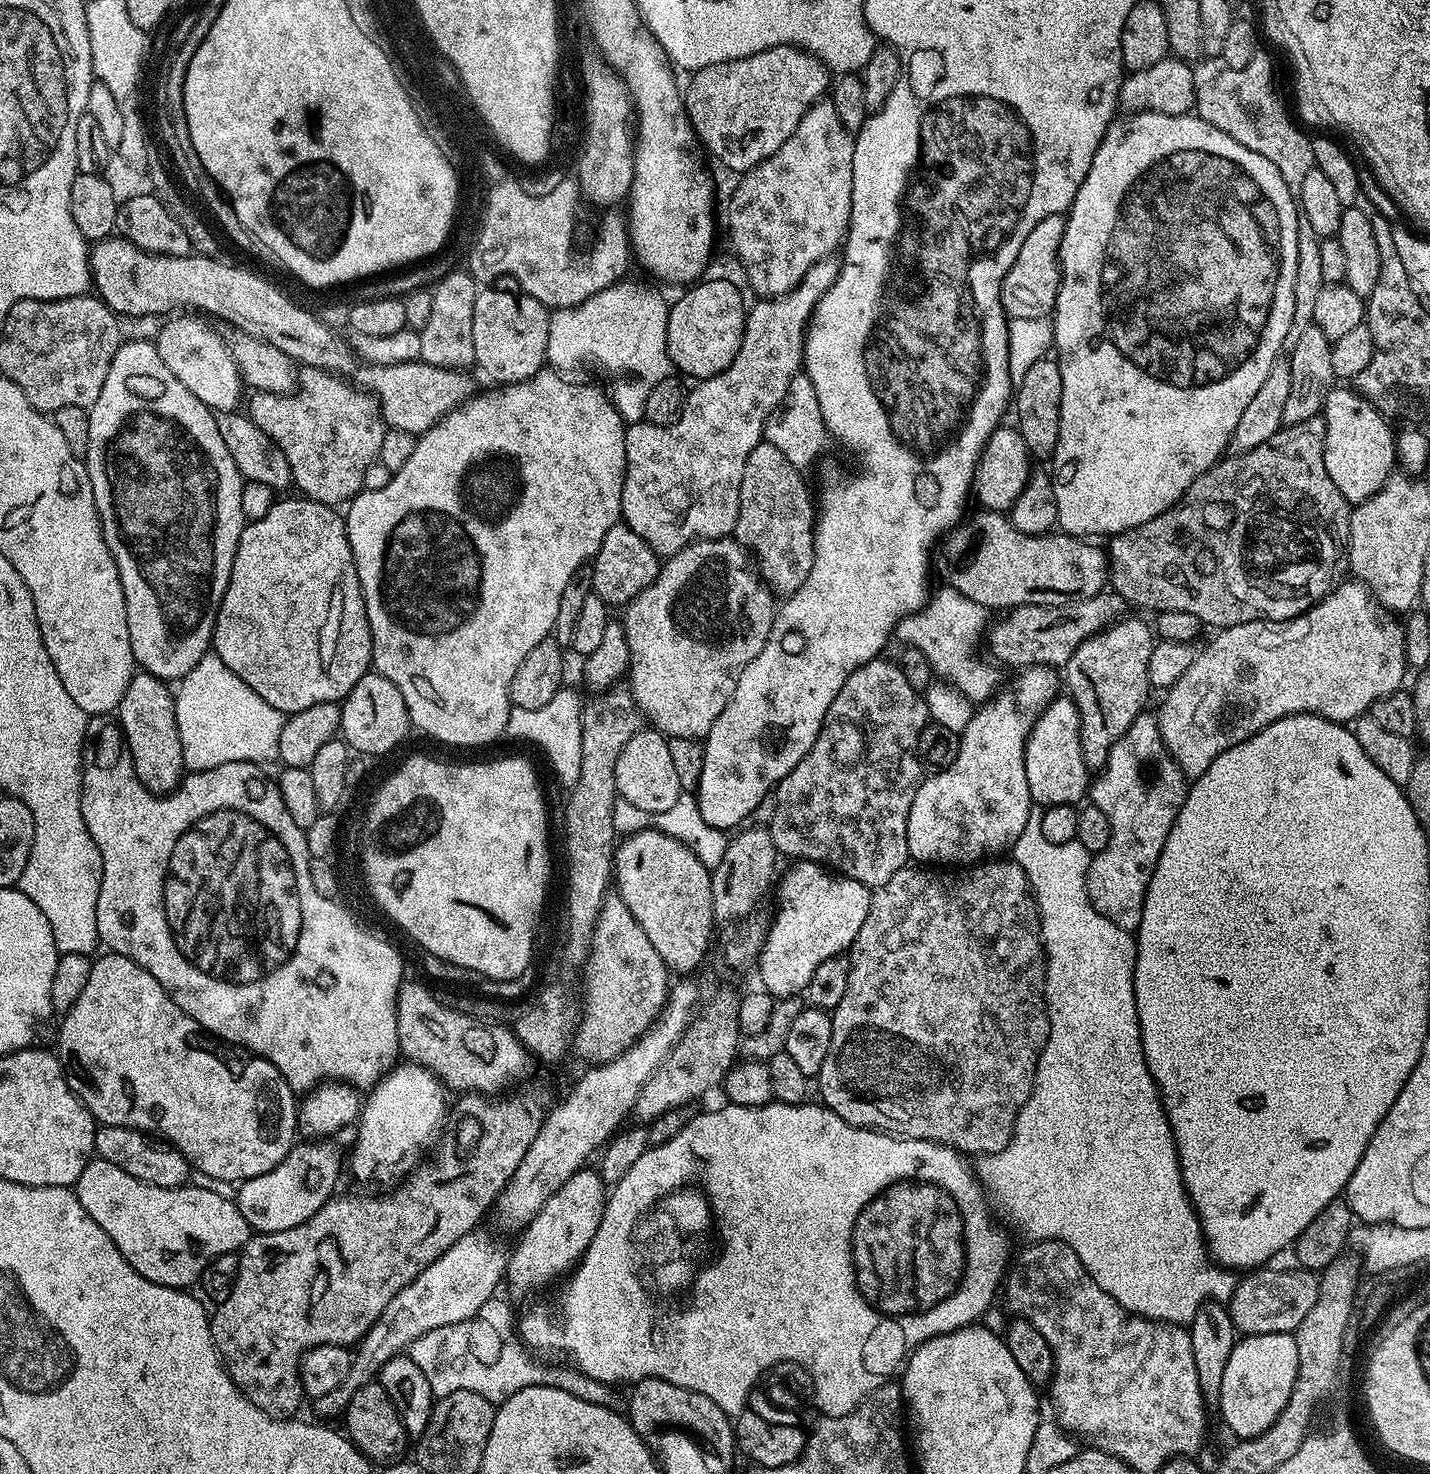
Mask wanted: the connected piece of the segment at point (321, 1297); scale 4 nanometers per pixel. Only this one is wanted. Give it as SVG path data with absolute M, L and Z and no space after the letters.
M538 1084L530 1085L528 1090L529 1092L525 1096L505 1095L503 1098L493 1098L491 1095L478 1092L461 1095L459 1097L460 1113L456 1116L456 1125L453 1128L452 1125L445 1127L438 1143L435 1145L434 1151L436 1153L433 1154L432 1161L429 1164L421 1163L407 1173L403 1177L402 1183L399 1185L401 1188L397 1192L388 1192L385 1196L333 1195L332 1199L324 1203L306 1222L302 1222L290 1230L261 1232L253 1235L248 1243L240 1249L238 1253L240 1258L238 1282L234 1282L234 1290L230 1290L230 1298L226 1298L226 1302L215 1305L210 1316L212 1337L214 1338L214 1346L224 1362L225 1368L228 1369L230 1378L236 1383L237 1388L243 1392L245 1398L250 1402L254 1402L254 1406L258 1406L258 1410L262 1410L273 1418L295 1417L299 1413L296 1411L300 1408L300 1400L302 1401L300 1359L304 1357L304 1354L309 1352L311 1348L326 1346L327 1344L357 1345L370 1331L371 1327L378 1322L379 1316L400 1290L408 1283L413 1282L414 1278L422 1273L422 1270L426 1270L426 1266L430 1266L430 1262L442 1258L442 1254L446 1254L446 1250L450 1250L450 1246L454 1246L454 1242L458 1242L466 1234L475 1232L481 1227L480 1219L487 1212L490 1212L490 1209L495 1205L500 1193L504 1191L504 1187L510 1182L514 1170L518 1170L518 1162L522 1162L522 1158L526 1158L526 1150L530 1150L534 1138L538 1138L538 1130L544 1125L548 1105L546 1106L543 1099L548 1092Z

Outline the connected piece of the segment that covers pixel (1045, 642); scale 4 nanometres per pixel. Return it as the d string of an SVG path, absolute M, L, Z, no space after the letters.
M1111 590L1099 592L1094 598L1086 598L1082 602L1070 602L1066 606L1024 604L1001 615L1004 617L987 629L986 646L988 642L988 652L997 665L1005 664L1011 670L1064 666L1080 643L1119 621L1125 615L1124 608L1126 601L1120 597L1120 593Z

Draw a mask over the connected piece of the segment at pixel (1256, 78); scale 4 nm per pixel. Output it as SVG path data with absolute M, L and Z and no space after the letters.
M1258 54L1242 70L1220 70L1213 80L1208 80L1196 89L1195 115L1210 126L1230 134L1234 142L1242 142L1246 150L1262 154L1282 174L1282 182L1294 194L1302 190L1306 174L1314 167L1312 140L1303 132L1301 125L1288 113L1280 92L1276 89L1276 68L1265 54Z

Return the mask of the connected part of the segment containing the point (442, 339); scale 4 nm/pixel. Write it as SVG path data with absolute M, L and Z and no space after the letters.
M467 270L447 272L431 289L432 303L430 318L420 330L422 354L420 359L432 366L453 370L468 370L475 365L474 358L474 298L478 281Z

